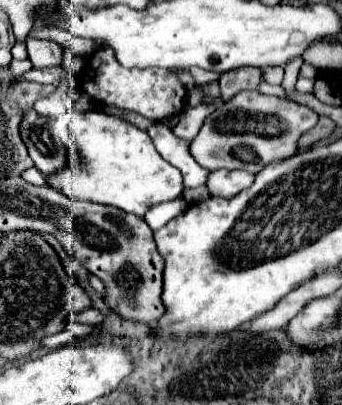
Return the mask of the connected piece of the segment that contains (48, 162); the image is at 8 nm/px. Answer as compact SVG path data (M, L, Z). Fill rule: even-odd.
M34 109L26 113L20 131L34 167L44 175L56 175L78 159L58 137L52 137L50 125L44 125L44 117L36 115Z

